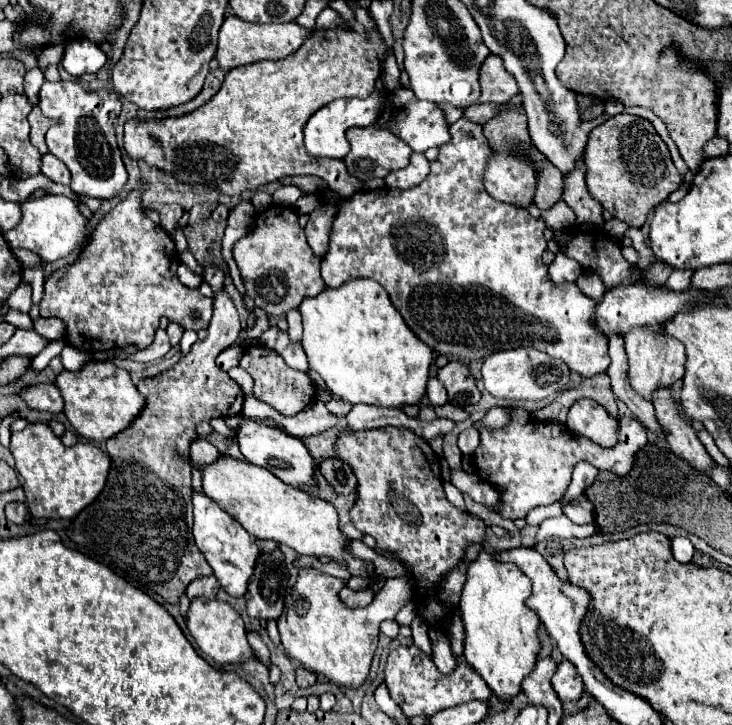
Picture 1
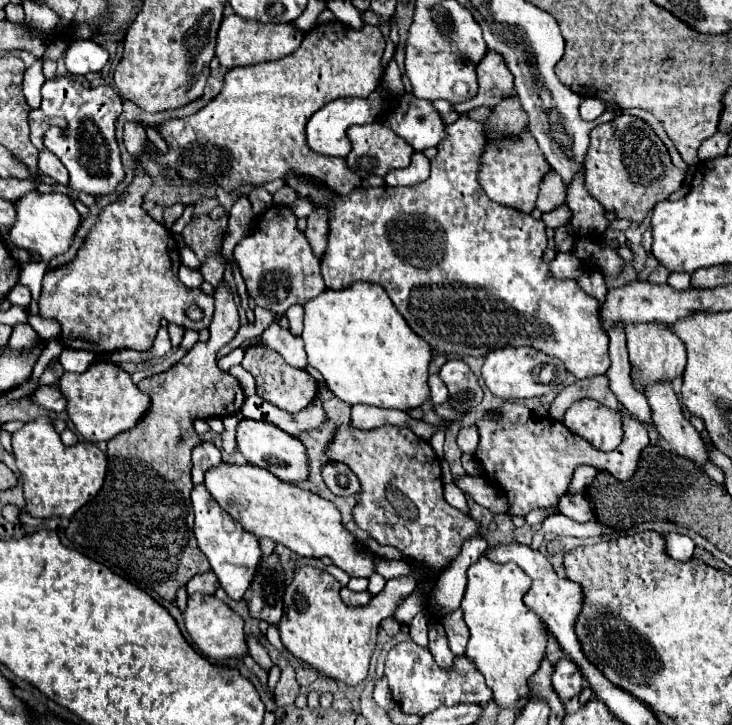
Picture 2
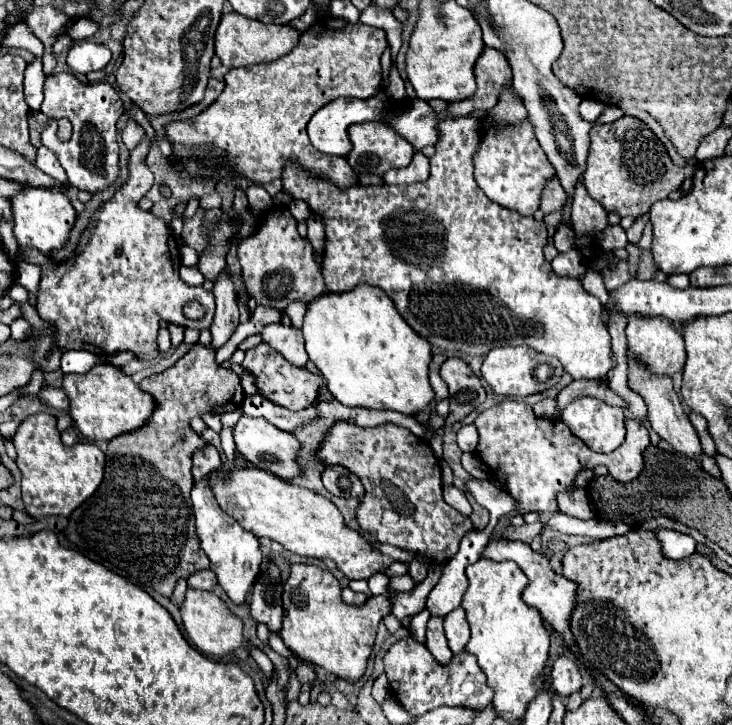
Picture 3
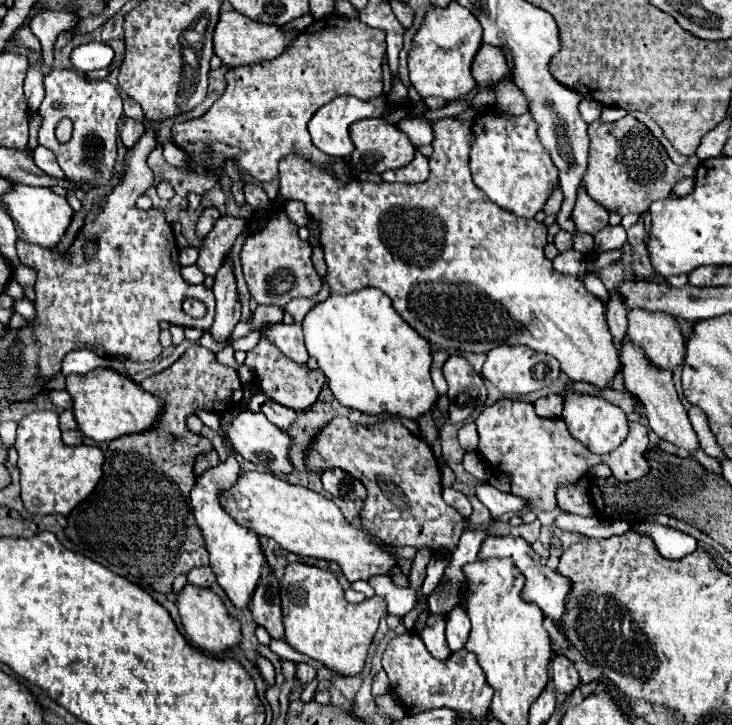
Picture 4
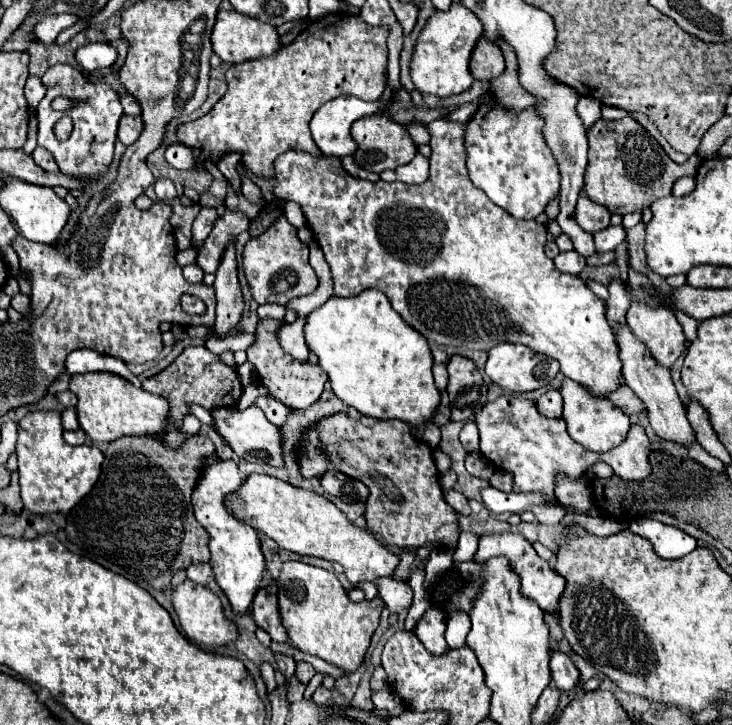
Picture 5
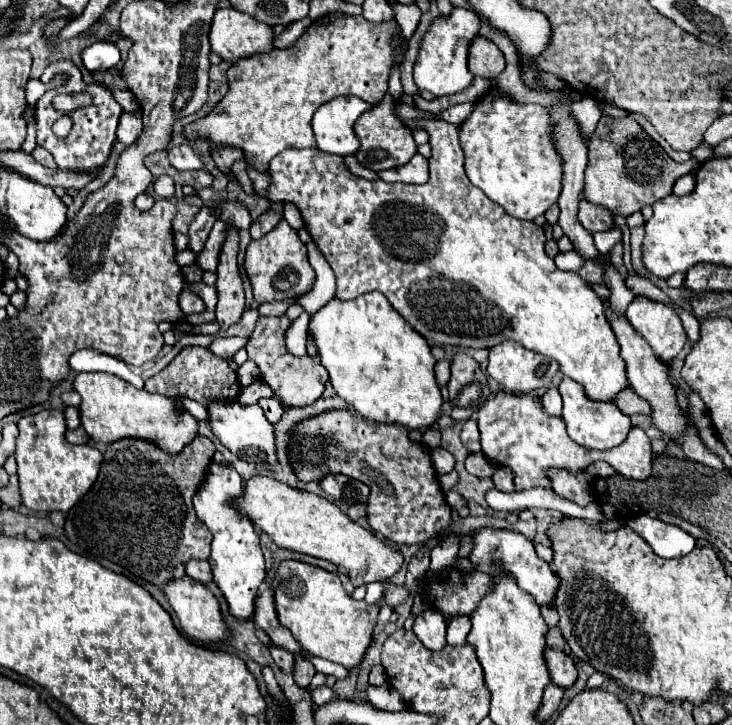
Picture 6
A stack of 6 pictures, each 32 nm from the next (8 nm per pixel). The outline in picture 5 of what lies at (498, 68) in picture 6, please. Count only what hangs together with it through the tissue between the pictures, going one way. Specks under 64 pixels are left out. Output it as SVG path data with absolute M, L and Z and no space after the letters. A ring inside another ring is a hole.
M484 36L478 38L470 56L470 71L476 80L498 78L504 72L502 50L496 44L484 40Z

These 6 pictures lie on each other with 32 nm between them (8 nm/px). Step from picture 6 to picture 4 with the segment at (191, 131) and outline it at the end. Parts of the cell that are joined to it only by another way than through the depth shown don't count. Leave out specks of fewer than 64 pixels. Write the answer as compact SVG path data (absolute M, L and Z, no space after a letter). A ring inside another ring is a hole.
M328 14L314 20L306 30L302 30L296 40L276 58L262 60L246 66L236 66L228 70L228 88L218 98L218 102L200 118L172 126L173 143L186 150L190 156L190 168L198 174L212 174L212 170L222 172L222 162L228 158L238 160L238 168L258 182L270 182L278 176L276 162L286 154L308 156L316 164L326 164L332 158L324 156L310 140L308 122L318 108L336 98L338 94L352 94L360 100L372 100L382 94L382 62L386 56L386 32L380 28L366 26L358 18L346 18L340 14Z

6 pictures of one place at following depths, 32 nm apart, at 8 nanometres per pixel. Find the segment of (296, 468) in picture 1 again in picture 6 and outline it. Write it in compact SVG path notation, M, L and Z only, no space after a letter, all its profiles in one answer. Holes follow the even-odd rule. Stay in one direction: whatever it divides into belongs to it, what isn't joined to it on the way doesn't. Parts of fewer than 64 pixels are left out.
M212 400L208 406L208 424L214 436L244 462L270 462L276 464L272 424L266 420L258 404L240 404L238 400ZM216 404L216 406L214 406Z

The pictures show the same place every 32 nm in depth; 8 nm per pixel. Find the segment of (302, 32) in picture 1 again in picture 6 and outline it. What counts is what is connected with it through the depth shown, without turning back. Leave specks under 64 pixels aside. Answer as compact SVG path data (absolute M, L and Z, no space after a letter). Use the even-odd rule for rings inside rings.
M218 8L210 24L210 48L222 60L236 62L272 50L272 28L234 8Z

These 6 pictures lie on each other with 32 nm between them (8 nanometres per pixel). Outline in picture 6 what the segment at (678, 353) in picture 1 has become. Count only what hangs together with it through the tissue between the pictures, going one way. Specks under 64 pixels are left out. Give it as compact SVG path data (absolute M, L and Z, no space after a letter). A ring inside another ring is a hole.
M636 296L626 310L626 318L662 360L672 360L688 340L676 308L648 296Z

